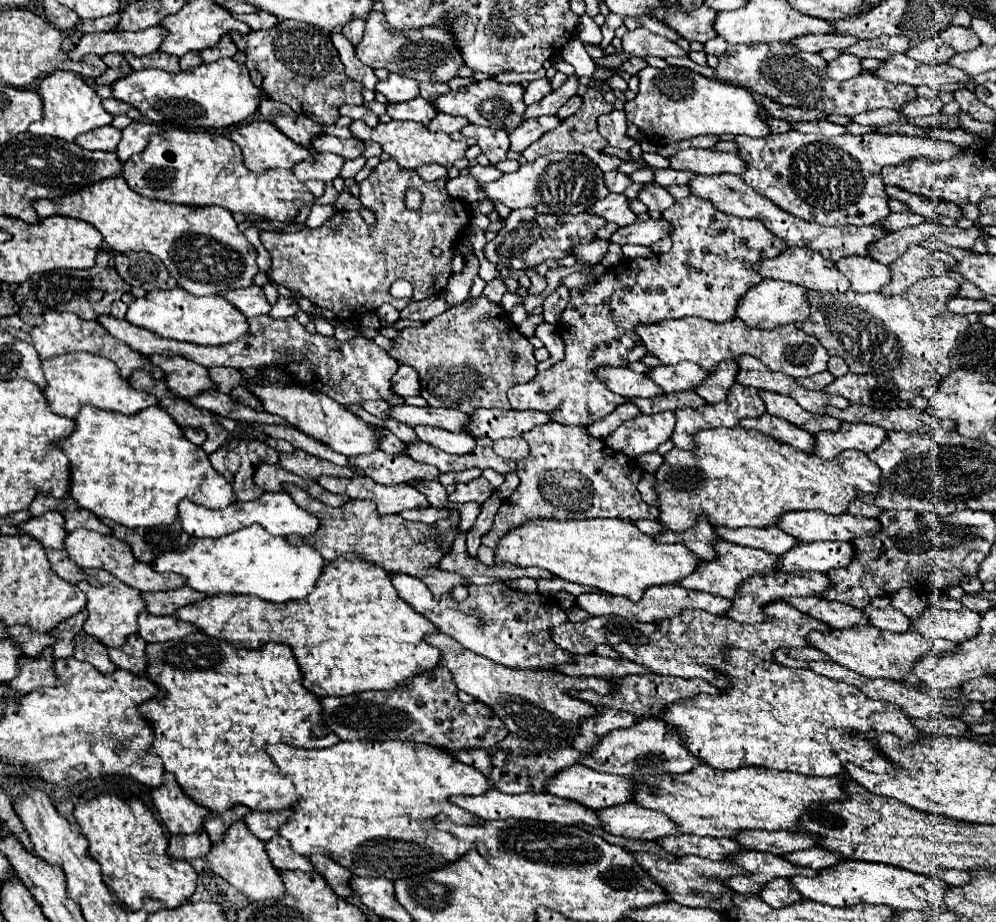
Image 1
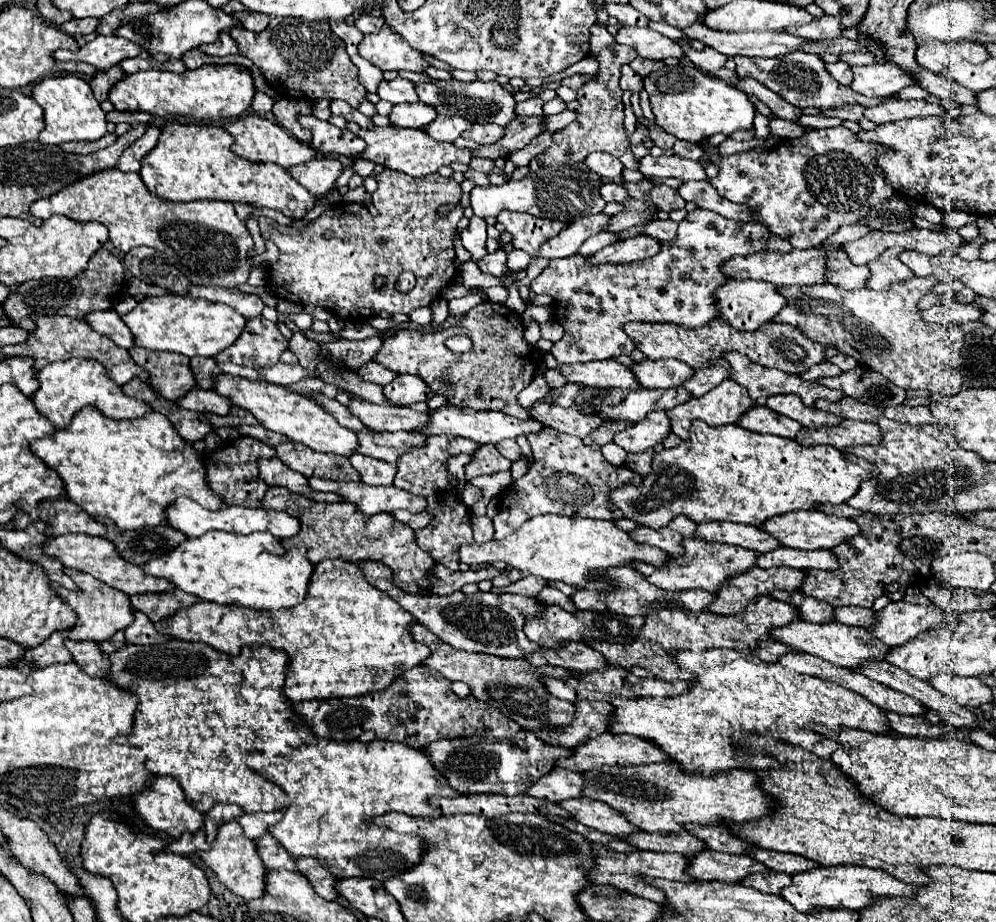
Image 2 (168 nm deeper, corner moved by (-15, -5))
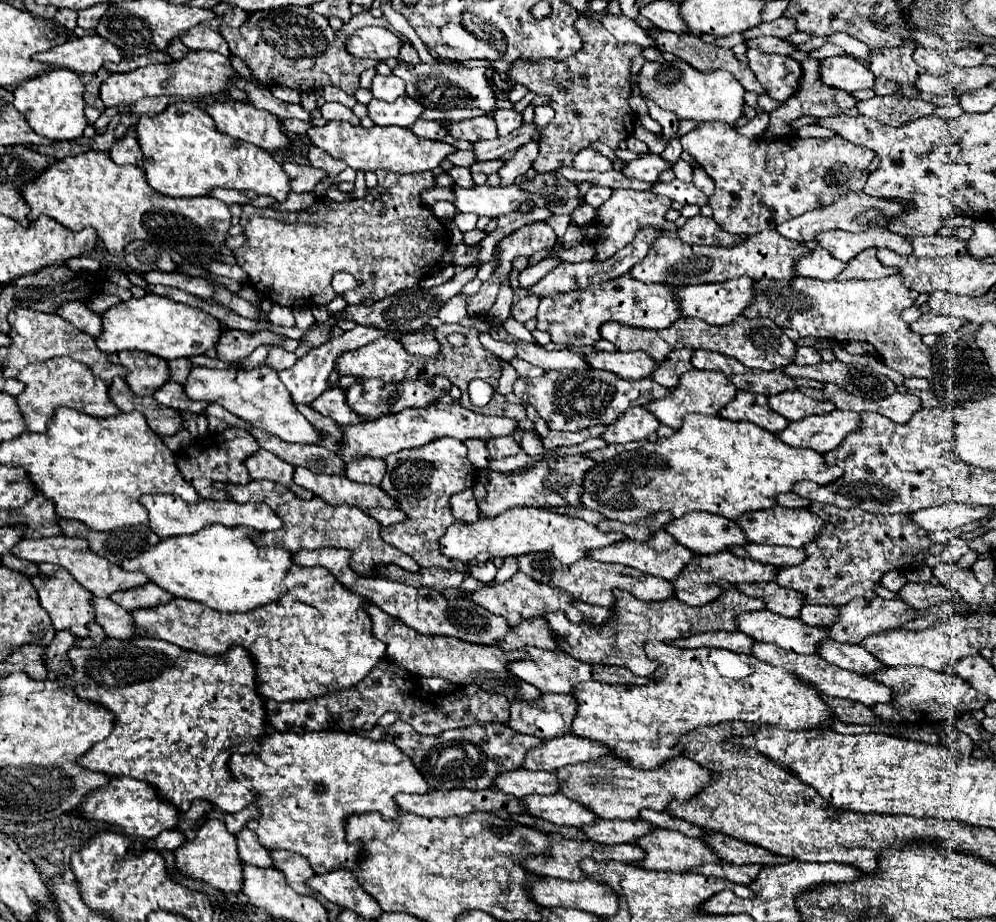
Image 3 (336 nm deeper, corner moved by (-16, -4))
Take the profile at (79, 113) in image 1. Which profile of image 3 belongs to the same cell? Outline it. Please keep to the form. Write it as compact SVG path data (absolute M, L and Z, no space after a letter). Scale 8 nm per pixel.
M54 69L18 85L14 89L14 107L26 115L28 125L32 125L38 135L54 141L74 141L80 139L88 127L88 119L84 115L84 91L86 89L78 73L72 73L68 69Z

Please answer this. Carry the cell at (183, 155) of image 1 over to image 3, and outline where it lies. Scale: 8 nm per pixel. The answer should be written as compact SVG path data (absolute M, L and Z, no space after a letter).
M172 103L154 119L140 117L136 135L144 153L144 173L148 185L162 195L204 197L210 195L212 189L222 187L270 195L278 203L284 203L292 191L290 177L268 151L224 137L216 131L212 117L194 103Z

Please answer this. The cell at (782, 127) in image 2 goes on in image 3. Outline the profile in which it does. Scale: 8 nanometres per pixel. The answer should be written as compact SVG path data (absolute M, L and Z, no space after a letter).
M758 113L750 123L746 123L744 127L734 127L734 131L738 135L754 139L754 137L760 137L766 127L768 127L768 113Z

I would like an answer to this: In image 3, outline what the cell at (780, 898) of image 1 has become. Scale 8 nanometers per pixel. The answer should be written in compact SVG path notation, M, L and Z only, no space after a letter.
M724 863L724 865L704 865L704 869L700 869L702 875L708 877L722 877L728 879L732 883L740 883L740 885L752 885L758 877L758 873L762 871L762 865L732 865L732 863Z

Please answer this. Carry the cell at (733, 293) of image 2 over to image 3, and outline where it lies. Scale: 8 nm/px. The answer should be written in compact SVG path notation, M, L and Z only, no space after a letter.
M750 277L728 279L724 283L702 283L702 285L688 285L678 289L678 299L682 305L682 313L686 317L698 317L710 325L730 325L738 315L744 313L754 301L754 281Z

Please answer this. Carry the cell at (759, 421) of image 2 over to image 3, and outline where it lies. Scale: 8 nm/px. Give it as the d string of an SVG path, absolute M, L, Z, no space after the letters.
M736 393L736 401L728 403L720 413L720 417L730 421L750 421L770 433L780 433L788 427L788 419L778 415L768 407L766 397L756 397L752 393Z

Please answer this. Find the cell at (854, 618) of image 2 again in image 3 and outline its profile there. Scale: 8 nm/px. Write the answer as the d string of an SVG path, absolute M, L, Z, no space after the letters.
M806 605L804 613L800 617L804 621L808 621L808 625L832 625L838 621L838 607Z

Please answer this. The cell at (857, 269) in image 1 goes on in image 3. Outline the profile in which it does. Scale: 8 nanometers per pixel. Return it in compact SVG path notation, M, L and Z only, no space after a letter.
M822 247L814 249L812 257L804 257L804 261L800 261L800 265L796 265L796 273L800 277L814 277L814 279L822 279L822 281L836 279L840 275L840 271L844 271L844 269L846 269L846 263L838 261Z

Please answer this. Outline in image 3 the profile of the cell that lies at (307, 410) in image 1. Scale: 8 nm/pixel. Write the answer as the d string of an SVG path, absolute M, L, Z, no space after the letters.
M192 367L184 389L190 399L204 399L204 401L218 403L224 409L228 409L232 415L248 421L252 427L268 431L286 443L318 445L322 441L322 433L296 409L290 397L290 391L280 381L278 373L270 367L260 367L254 371Z

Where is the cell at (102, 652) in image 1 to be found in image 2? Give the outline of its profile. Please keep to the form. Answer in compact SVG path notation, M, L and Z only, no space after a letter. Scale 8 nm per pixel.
M67 640L65 642L73 662L83 668L87 674L91 674L93 678L105 678L109 672L109 660L107 656L99 650L99 646L95 642L75 642L75 640Z

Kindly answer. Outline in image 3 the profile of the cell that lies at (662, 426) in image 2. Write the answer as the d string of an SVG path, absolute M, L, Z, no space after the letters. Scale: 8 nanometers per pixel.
M636 407L636 409L628 409L628 413L624 413L622 421L616 421L616 423L608 425L602 439L606 443L626 445L626 443L632 443L632 441L646 439L658 427L660 427L660 421L656 419L656 415L652 415L644 407Z

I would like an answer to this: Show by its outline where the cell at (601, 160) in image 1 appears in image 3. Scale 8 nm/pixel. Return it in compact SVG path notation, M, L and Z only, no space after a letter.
M592 147L588 149L582 149L576 157L574 157L574 169L578 171L598 171L598 173L604 173L604 171L610 171L612 169L612 161L604 155L600 155L598 151L594 151Z

